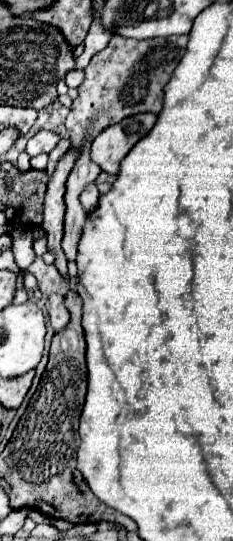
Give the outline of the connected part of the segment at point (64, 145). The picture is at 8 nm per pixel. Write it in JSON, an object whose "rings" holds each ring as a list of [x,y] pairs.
{"rings":[[[62,139],[60,140],[59,144],[48,154],[48,164],[46,171],[49,176],[52,176],[56,165],[58,163],[58,159],[60,159],[71,147],[71,142],[68,139]]]}

